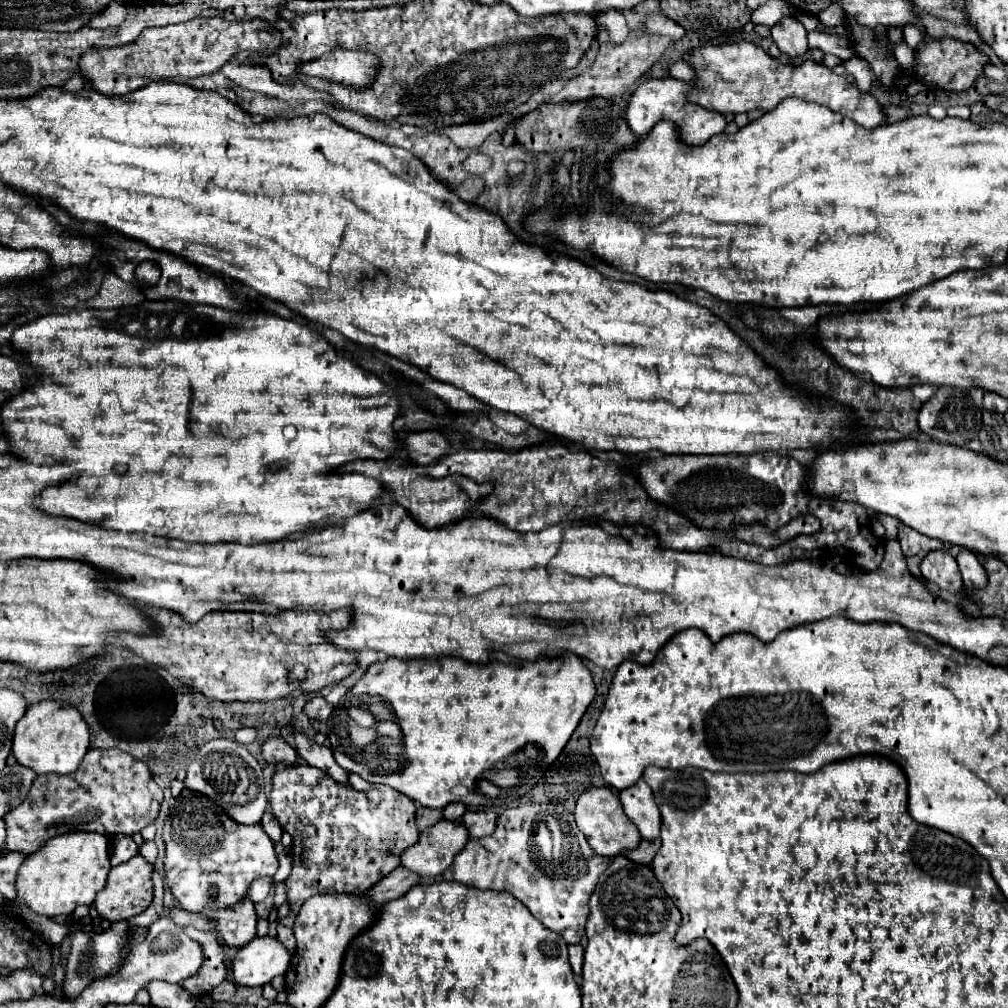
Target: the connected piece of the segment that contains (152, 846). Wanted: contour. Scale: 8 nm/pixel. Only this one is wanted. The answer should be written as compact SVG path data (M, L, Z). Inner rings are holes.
M144 841L139 846L139 853L151 864L154 865L158 855L158 849L154 841Z

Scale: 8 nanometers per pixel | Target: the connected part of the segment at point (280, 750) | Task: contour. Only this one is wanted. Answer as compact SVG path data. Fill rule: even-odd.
M267 738L261 746L261 754L269 764L285 764L293 766L297 764L297 752L291 744L287 744L283 738Z

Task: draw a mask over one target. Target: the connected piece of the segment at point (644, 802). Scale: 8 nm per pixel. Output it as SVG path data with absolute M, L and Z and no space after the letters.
M639 780L635 786L621 790L619 800L623 804L623 812L639 828L645 840L653 840L659 836L661 814L659 814L659 808L655 806L655 800L647 782Z

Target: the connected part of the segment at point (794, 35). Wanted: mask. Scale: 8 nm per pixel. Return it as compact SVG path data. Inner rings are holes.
M791 16L781 18L771 28L771 36L773 36L775 44L779 46L779 50L789 58L799 58L809 50L807 30L803 28L803 24L799 20L795 20Z

